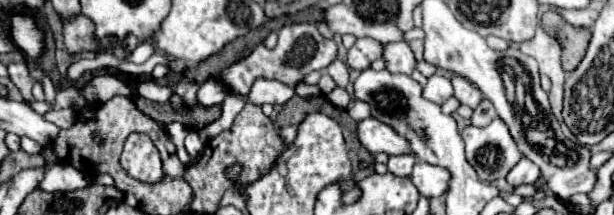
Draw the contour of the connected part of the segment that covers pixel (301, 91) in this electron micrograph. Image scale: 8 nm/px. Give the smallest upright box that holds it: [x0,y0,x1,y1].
[294,83,322,99]

